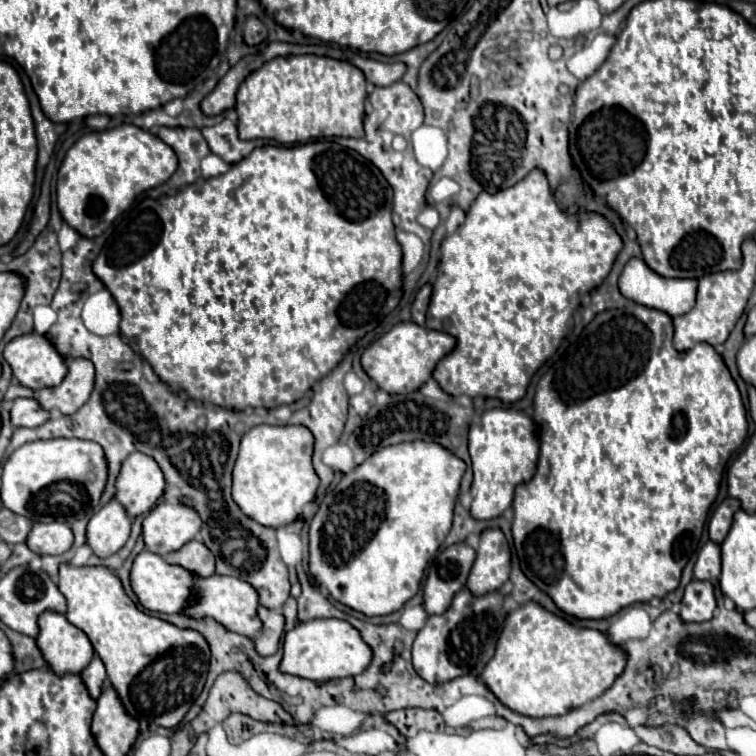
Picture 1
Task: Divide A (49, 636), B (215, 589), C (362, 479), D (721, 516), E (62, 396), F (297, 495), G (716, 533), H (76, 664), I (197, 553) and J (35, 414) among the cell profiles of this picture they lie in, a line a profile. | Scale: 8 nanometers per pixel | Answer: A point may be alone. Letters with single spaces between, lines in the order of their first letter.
A H
B
C
D G
E
F
I
J

